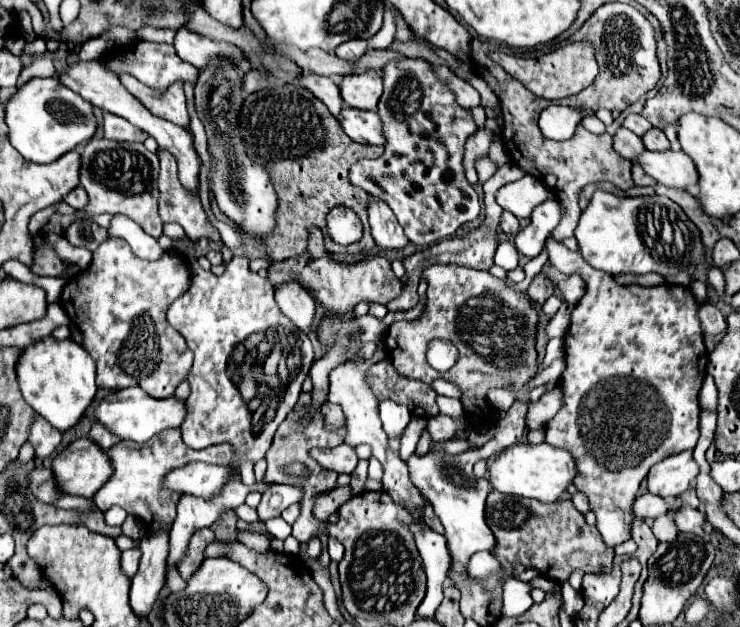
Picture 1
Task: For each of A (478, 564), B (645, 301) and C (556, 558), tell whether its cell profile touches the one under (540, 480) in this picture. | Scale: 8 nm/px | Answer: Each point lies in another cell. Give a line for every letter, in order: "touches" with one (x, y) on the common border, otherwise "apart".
A: apart
B: touches (568, 452)
C: touches (523, 497)

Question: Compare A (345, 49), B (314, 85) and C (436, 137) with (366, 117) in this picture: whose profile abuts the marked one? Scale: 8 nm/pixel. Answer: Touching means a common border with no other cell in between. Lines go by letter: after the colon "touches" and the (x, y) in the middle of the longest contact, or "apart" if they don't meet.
A: apart
B: touches (341, 112)
C: touches (382, 126)

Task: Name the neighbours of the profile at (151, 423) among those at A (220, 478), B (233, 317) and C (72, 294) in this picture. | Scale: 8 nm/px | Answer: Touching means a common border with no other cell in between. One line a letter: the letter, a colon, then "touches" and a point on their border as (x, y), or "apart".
A: apart
B: touches (185, 414)
C: touches (144, 392)

